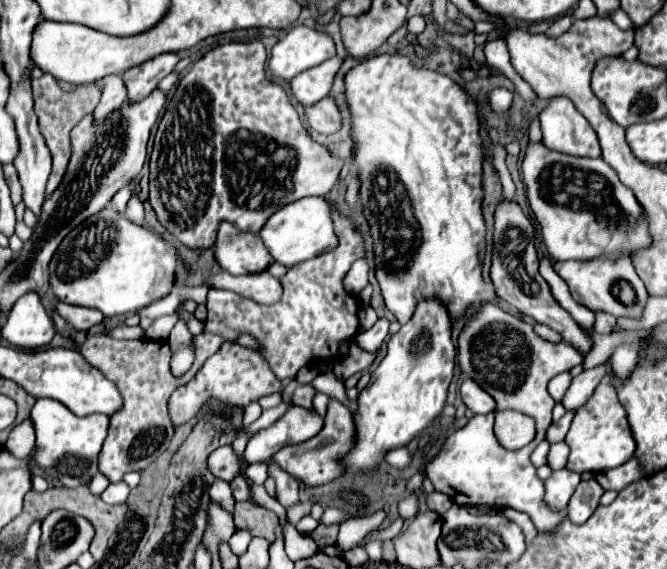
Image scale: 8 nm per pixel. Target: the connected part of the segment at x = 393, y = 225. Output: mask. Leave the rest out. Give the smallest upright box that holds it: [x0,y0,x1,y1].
[345,55,495,325]

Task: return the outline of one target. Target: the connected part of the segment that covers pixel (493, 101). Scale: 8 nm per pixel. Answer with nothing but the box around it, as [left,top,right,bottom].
[487,87,513,113]

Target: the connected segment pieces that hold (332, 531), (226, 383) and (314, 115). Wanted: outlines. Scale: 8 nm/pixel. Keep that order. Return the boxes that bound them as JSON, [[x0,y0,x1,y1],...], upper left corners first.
[[311,525,339,545],[169,343,283,425],[305,95,341,135]]

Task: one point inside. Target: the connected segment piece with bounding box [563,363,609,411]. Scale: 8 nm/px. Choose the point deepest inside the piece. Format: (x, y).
(583, 385)

